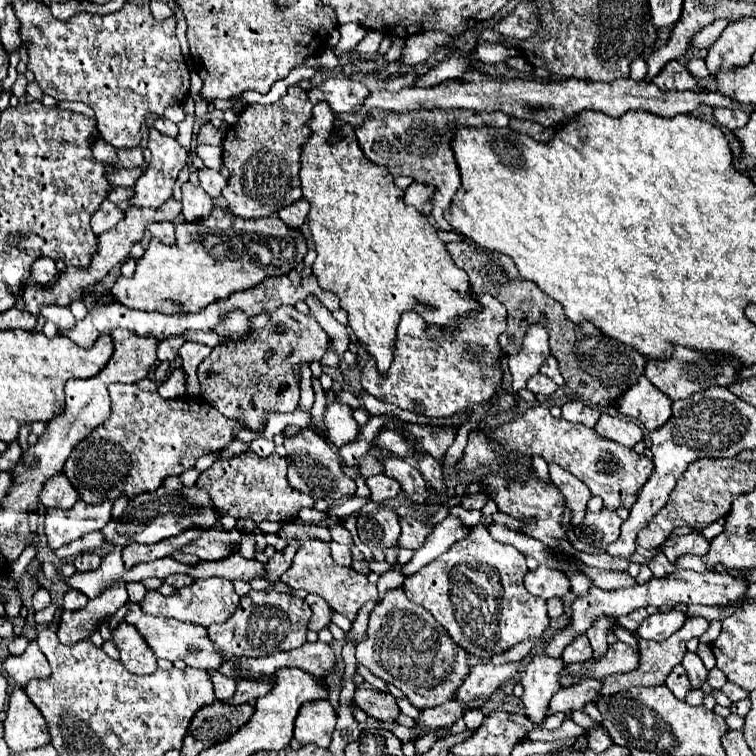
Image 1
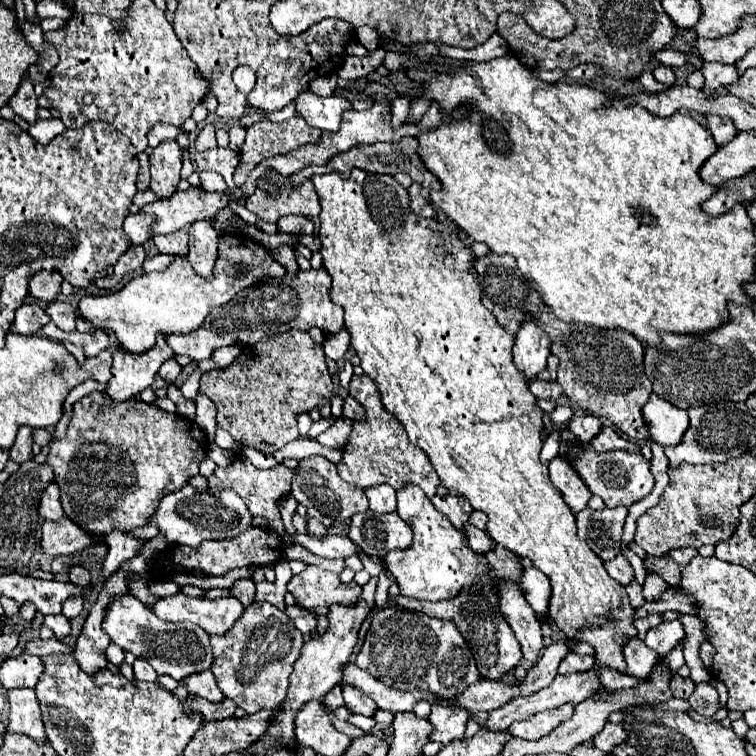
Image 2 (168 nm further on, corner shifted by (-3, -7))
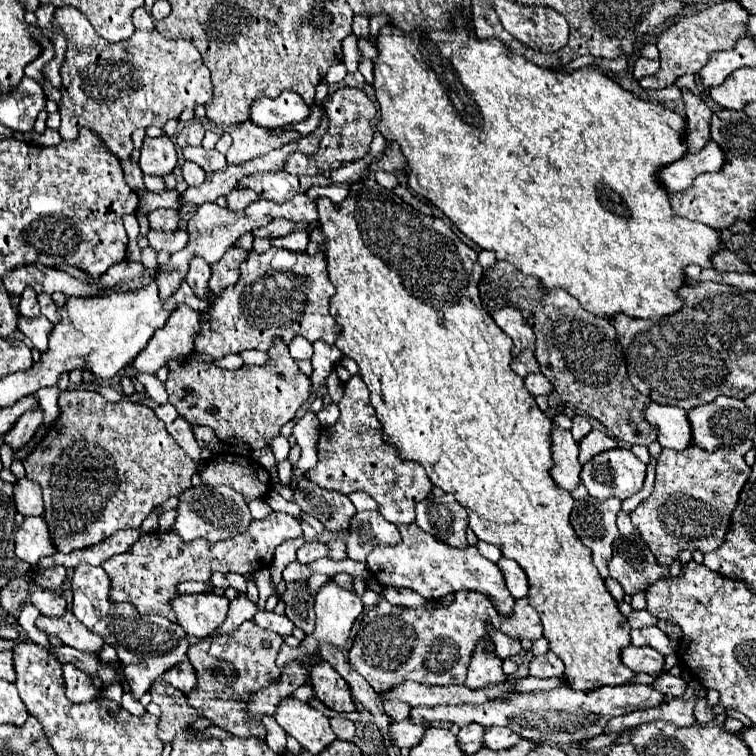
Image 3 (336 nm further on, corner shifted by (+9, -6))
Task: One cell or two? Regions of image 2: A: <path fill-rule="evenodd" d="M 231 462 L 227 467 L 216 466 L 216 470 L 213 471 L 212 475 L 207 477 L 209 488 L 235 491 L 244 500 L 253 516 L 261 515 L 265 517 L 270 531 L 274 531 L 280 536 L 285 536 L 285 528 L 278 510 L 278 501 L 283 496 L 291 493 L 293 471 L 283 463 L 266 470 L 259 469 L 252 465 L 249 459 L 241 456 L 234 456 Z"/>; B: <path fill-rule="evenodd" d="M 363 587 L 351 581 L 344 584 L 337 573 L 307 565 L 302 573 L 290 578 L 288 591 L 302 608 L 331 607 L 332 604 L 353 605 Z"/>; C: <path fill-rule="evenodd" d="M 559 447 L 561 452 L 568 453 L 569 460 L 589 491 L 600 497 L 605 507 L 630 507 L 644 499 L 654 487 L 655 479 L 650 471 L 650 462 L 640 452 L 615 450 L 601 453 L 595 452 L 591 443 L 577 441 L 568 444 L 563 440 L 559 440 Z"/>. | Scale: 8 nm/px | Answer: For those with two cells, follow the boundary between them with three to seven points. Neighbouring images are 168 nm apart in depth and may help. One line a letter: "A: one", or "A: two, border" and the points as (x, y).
A: one
B: one
C: one

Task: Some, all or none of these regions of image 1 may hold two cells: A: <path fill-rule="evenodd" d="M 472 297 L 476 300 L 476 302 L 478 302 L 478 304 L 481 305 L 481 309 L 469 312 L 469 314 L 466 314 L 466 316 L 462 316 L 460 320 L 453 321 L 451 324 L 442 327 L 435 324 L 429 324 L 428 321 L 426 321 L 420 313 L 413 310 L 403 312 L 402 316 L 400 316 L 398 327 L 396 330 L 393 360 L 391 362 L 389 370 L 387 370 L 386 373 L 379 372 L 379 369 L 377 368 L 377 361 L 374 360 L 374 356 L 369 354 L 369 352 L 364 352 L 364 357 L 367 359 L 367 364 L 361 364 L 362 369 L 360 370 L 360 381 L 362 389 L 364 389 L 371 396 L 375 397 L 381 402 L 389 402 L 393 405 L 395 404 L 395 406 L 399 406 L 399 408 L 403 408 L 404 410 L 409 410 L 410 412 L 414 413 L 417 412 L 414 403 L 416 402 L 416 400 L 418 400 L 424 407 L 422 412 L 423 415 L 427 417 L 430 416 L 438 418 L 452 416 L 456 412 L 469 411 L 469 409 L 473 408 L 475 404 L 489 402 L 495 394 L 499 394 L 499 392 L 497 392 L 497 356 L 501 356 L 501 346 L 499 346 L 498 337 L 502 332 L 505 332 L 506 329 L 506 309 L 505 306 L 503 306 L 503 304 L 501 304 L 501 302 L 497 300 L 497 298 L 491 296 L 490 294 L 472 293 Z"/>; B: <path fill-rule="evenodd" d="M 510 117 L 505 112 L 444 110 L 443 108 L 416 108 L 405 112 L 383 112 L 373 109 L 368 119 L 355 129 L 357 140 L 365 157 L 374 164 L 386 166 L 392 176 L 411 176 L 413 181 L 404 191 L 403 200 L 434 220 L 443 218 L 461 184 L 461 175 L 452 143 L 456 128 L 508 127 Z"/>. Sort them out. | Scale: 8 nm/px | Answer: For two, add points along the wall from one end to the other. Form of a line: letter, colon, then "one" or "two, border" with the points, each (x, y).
A: one
B: two, border (414, 181), (431, 184), (435, 188), (431, 198), (432, 210), (430, 214)

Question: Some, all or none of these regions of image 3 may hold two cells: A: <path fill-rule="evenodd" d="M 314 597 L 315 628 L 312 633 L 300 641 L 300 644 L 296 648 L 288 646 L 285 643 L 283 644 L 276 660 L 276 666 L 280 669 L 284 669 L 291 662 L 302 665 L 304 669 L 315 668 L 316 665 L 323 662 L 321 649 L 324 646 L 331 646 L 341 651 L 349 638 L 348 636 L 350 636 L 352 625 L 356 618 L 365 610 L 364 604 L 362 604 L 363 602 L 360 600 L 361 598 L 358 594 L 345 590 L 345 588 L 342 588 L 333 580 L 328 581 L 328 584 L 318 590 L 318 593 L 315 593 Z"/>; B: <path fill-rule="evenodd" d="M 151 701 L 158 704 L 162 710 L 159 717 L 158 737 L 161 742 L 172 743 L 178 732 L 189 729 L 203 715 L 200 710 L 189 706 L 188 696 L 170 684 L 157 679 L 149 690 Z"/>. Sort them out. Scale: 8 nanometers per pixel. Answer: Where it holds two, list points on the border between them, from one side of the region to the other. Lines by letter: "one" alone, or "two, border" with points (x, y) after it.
A: one
B: one

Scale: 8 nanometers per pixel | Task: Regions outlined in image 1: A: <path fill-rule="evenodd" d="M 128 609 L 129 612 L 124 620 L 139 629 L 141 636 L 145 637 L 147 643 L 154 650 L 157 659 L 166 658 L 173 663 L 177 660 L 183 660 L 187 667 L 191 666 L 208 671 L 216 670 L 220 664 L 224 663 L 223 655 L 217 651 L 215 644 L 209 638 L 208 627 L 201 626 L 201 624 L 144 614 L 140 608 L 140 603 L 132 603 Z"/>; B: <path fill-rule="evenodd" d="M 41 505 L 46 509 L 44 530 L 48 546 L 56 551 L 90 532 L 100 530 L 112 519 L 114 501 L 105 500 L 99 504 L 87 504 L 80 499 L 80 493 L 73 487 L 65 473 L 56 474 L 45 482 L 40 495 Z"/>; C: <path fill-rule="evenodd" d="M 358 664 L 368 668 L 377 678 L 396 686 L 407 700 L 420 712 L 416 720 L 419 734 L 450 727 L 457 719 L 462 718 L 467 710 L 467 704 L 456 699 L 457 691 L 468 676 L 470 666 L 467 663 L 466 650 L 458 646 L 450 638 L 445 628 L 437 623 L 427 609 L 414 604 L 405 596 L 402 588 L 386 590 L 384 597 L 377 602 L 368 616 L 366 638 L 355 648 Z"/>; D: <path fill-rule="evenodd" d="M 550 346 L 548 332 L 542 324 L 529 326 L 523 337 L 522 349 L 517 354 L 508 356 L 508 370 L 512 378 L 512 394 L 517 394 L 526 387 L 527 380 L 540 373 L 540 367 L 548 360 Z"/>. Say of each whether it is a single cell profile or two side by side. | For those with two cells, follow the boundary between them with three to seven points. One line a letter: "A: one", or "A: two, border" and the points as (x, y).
A: one
B: two, border (80, 499), (67, 509), (60, 507), (48, 507), (46, 509)
C: two, border (456, 699), (449, 699), (438, 705), (425, 707), (420, 711)
D: one

